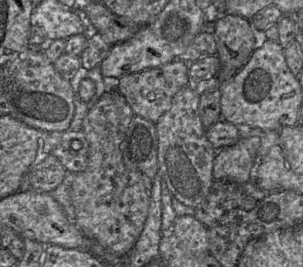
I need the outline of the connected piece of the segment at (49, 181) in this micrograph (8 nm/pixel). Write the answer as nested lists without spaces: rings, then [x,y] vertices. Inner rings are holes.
[[[48,154],[25,173],[19,191],[50,194],[64,181],[66,174],[60,161],[54,155]]]

